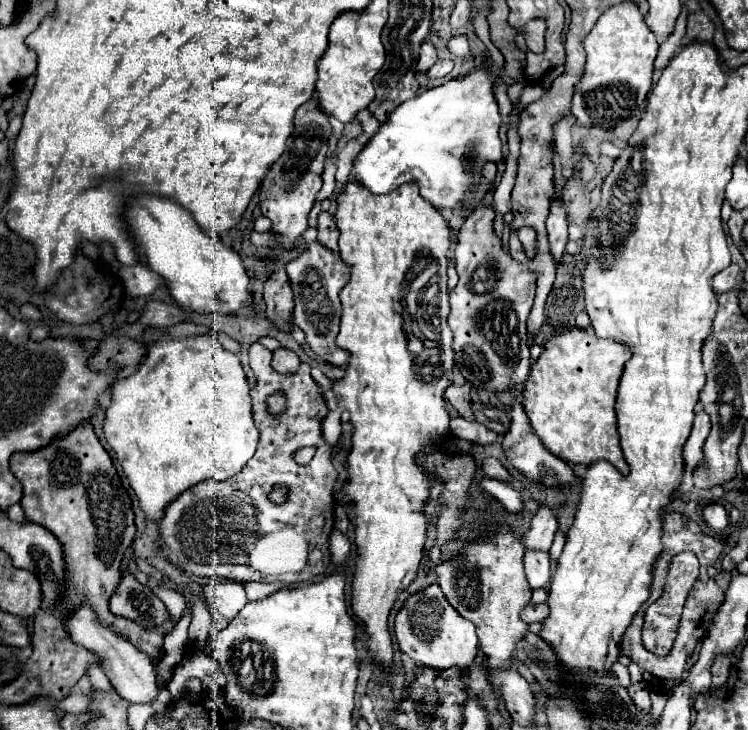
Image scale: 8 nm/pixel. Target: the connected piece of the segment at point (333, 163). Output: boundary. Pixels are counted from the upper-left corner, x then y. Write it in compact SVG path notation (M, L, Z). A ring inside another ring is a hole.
M331 154L327 164L325 164L325 170L323 170L323 186L321 186L321 190L319 190L313 205L313 210L309 214L309 226L317 226L317 214L322 211L321 202L331 198L331 194L335 190L335 172L337 172L337 156Z

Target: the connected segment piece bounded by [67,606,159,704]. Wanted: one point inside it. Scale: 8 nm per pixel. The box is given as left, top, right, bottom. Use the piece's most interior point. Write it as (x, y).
(130, 671)

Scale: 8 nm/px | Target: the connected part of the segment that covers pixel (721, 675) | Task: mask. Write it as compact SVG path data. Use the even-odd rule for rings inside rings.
M717 656L717 658L713 660L713 666L711 666L713 686L711 686L711 688L717 688L717 686L721 686L721 684L727 680L729 668L731 668L729 664L731 664L731 658L729 658L729 656Z

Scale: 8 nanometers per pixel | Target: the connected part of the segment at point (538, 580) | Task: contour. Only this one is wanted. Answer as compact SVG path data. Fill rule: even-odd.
M525 552L523 564L525 564L525 576L533 590L549 586L551 560L549 560L547 552Z

